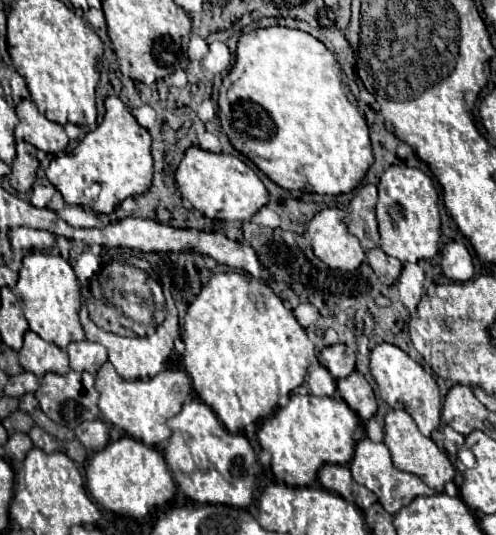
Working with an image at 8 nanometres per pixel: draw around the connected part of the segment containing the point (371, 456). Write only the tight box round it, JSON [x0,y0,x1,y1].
[350,437,436,513]

